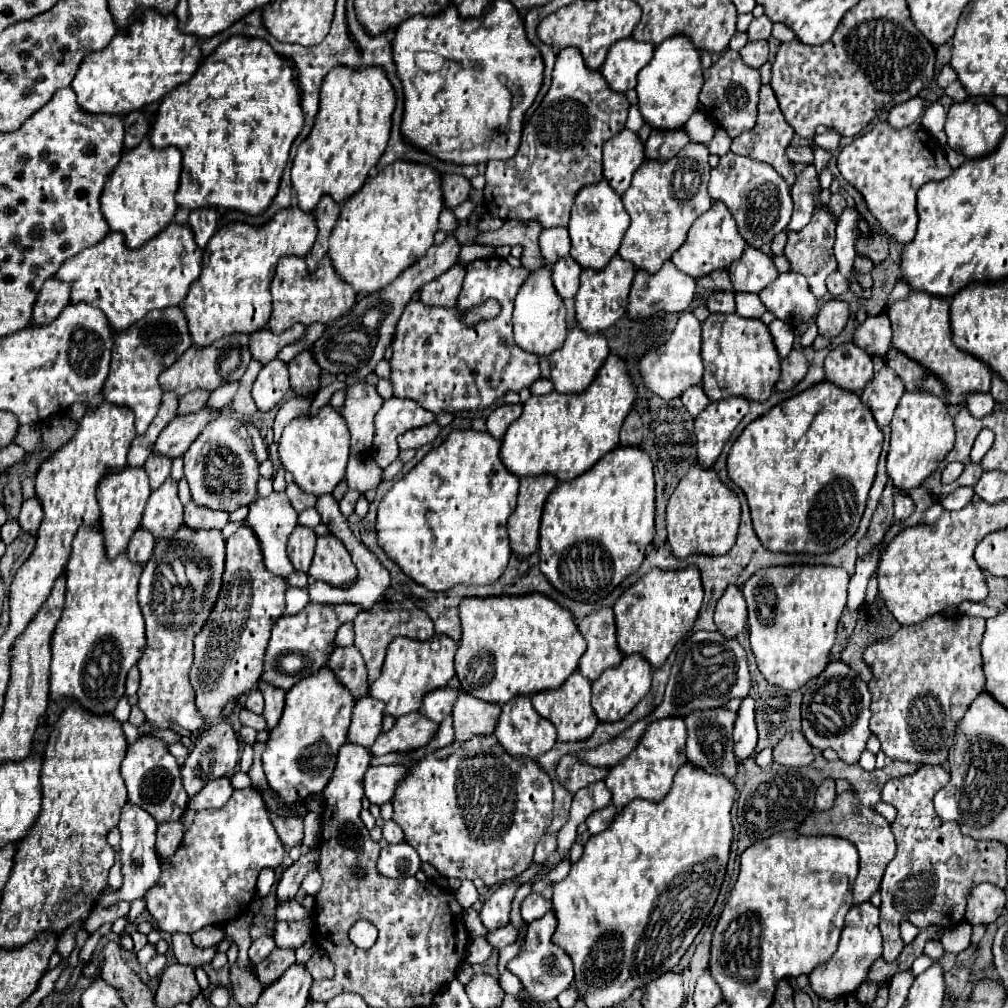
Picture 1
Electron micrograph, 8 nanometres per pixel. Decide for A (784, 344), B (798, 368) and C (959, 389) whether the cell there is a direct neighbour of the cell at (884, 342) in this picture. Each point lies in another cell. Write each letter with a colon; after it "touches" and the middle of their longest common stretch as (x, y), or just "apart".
A: apart
B: apart
C: touches (890, 327)

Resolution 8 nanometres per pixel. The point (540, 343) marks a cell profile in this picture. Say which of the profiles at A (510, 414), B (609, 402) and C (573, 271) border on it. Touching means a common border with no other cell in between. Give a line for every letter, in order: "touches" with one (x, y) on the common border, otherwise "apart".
A: apart
B: apart
C: touches (553, 286)

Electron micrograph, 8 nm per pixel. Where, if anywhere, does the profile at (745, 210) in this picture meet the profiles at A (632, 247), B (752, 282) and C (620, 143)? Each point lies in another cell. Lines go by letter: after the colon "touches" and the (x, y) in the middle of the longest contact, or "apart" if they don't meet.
A: touches (707, 186)
B: touches (753, 247)
C: apart

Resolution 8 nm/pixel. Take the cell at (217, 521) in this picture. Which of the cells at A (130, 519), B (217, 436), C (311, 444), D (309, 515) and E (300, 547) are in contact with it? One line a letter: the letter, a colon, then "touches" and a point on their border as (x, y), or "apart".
A: apart
B: touches (210, 509)
C: apart
D: apart
E: apart

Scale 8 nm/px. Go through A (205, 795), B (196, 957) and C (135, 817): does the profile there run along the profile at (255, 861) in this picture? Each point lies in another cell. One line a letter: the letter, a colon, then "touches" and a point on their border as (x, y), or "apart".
A: touches (219, 807)
B: touches (182, 932)
C: touches (159, 877)

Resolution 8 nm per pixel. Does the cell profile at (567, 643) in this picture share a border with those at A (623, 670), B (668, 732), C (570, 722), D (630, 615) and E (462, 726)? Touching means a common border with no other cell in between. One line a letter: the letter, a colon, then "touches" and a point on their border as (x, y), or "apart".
A: apart
B: apart
C: touches (557, 687)
D: apart
E: touches (479, 699)

